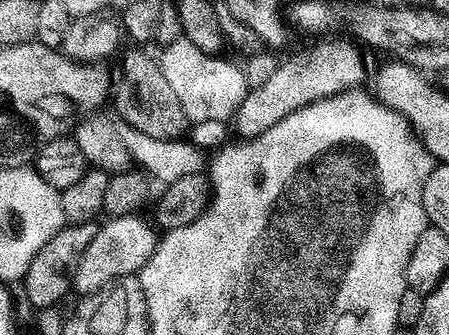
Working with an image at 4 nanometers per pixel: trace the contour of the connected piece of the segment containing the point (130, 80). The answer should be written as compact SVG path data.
M146 50L134 51L138 52L121 53L122 73L119 74L118 80L116 76L116 83L112 88L112 104L114 100L115 106L118 107L117 115L122 115L127 125L143 131L150 138L177 141L188 128L184 106L180 106L176 90L168 86L168 78L164 78L161 63L155 57L153 60Z

